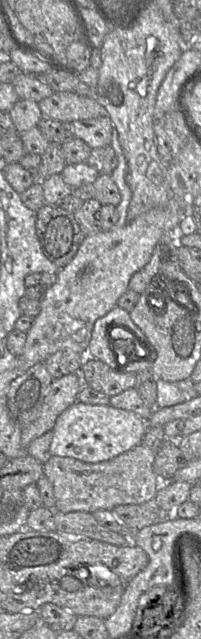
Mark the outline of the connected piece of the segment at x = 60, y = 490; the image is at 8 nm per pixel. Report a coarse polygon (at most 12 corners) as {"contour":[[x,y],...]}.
{"contour":[[143,444],[99,463],[51,456],[60,513],[152,503],[161,485]]}

